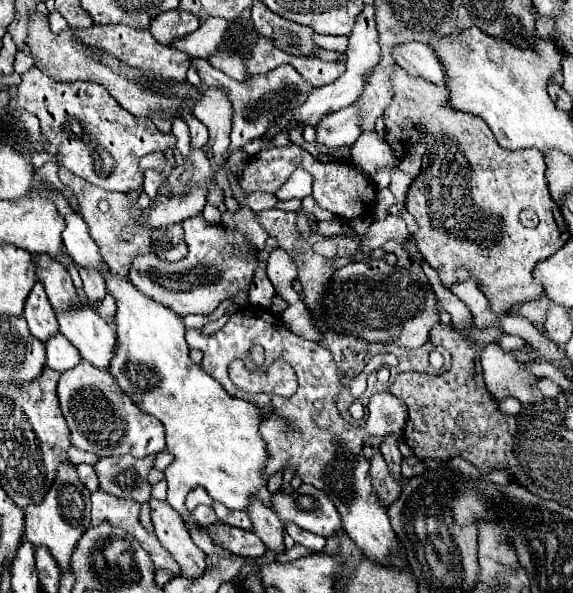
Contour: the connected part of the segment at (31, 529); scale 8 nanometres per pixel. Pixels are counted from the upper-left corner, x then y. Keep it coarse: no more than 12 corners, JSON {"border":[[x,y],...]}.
{"border":[[60,466],[48,496],[28,506],[24,538],[70,572],[90,528],[90,492]]}

